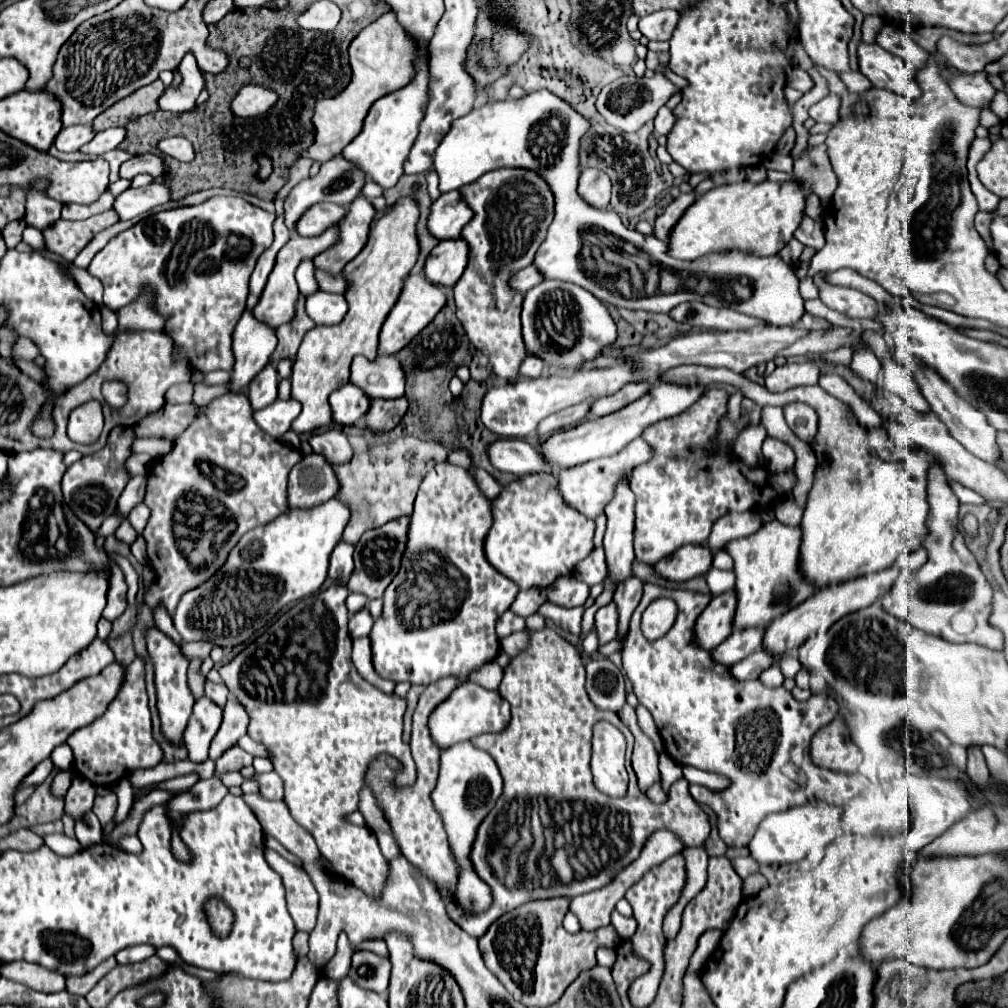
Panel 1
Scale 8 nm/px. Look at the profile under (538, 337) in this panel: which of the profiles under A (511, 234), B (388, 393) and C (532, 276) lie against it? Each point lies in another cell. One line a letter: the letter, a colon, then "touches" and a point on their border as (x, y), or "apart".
A: touches (521, 325)
B: apart
C: touches (533, 286)

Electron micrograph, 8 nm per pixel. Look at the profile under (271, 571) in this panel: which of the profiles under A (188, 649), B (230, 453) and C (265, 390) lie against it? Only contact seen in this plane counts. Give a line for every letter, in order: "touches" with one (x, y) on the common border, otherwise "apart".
A: touches (199, 640)
B: touches (226, 557)
C: apart

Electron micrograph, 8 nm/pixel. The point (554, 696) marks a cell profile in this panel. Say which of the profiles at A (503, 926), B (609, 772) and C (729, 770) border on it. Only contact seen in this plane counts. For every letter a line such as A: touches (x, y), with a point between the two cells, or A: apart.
A: touches (518, 907)
B: touches (591, 756)
C: touches (692, 797)

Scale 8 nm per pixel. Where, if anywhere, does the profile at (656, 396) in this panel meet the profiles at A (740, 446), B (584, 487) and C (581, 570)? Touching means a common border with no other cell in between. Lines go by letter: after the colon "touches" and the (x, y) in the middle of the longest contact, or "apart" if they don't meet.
A: apart
B: touches (598, 458)
C: apart

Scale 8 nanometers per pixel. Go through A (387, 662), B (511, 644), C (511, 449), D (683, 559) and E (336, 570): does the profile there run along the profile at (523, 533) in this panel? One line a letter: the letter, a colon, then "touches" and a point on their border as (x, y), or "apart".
A: touches (485, 556)
B: apart
C: touches (534, 473)
D: apart
E: apart

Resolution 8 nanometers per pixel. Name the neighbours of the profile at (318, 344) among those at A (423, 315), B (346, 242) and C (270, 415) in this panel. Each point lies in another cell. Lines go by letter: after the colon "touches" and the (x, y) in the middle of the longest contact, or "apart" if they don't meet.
A: touches (389, 312)
B: touches (363, 246)
C: touches (300, 409)

